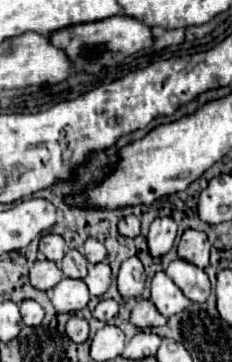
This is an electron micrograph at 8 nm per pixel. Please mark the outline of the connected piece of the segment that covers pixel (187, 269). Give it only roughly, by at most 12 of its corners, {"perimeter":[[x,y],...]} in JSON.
{"perimeter":[[182,258],[166,268],[172,282],[192,302],[210,294],[206,272]]}

